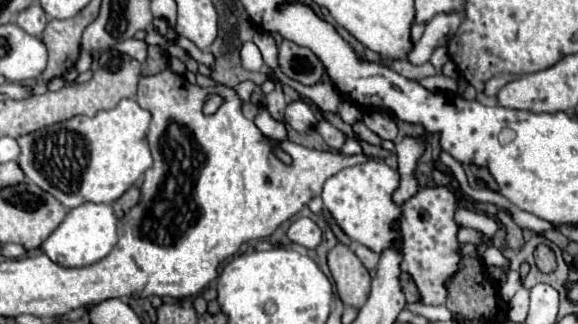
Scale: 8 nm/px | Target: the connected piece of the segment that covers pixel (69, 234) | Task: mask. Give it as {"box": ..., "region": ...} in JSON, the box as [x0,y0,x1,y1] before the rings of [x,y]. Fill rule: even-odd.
{"box":[39,203,117,267],"region":[[[83,203],[71,209],[65,221],[39,245],[39,249],[57,265],[85,267],[101,261],[117,243],[117,217],[111,205]]]}

